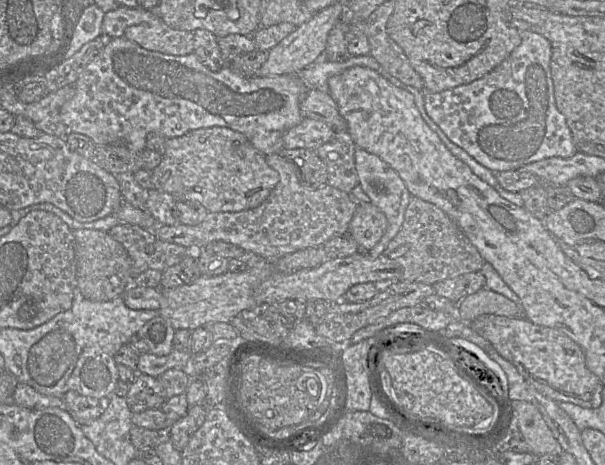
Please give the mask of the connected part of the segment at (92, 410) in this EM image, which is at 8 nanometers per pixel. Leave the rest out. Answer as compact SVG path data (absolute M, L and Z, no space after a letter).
M67 390L63 400L65 408L80 425L89 424L99 418L109 405L107 396L86 397L72 390Z

